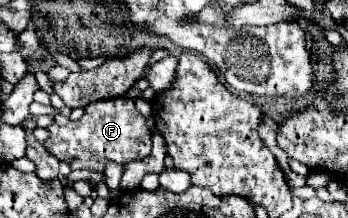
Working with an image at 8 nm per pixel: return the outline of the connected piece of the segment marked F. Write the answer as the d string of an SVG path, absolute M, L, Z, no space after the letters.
M121 96L113 100L91 102L85 106L85 114L77 122L67 122L65 126L53 122L47 130L49 136L43 142L43 148L61 162L67 162L71 170L105 172L107 162L129 164L133 160L149 156L153 118L141 116L141 112L135 108L133 98Z

